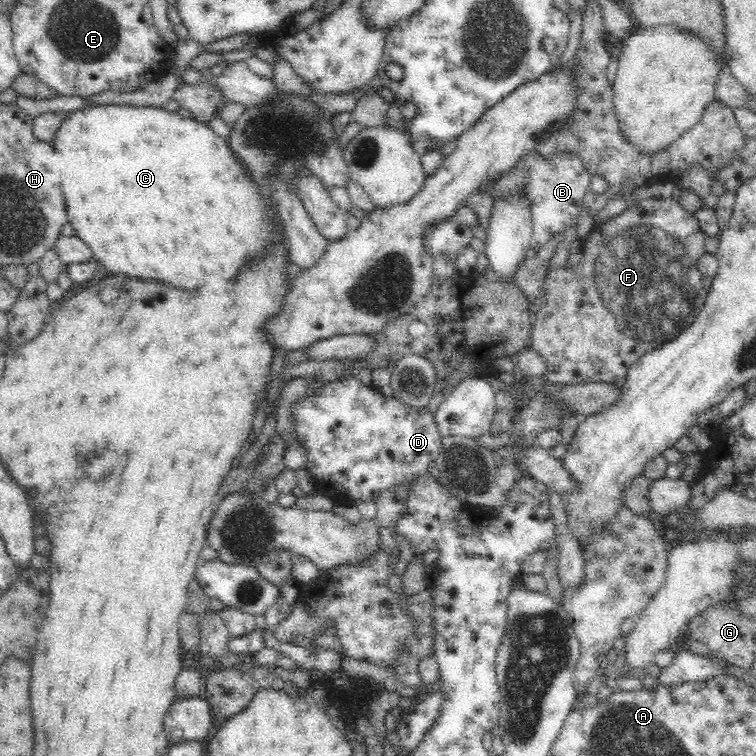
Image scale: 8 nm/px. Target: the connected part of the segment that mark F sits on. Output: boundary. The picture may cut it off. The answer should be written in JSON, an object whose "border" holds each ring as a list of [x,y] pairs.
{"border":[[[677,194],[667,199],[657,197],[641,199],[621,213],[607,218],[601,223],[594,224],[589,235],[581,240],[583,257],[575,267],[551,268],[548,266],[547,275],[544,279],[545,283],[542,288],[545,303],[535,314],[536,320],[531,322],[533,328],[528,346],[544,359],[544,380],[547,383],[560,386],[578,385],[588,382],[613,383],[620,378],[626,377],[629,366],[632,366],[636,360],[640,359],[646,351],[652,351],[660,347],[662,343],[669,342],[682,329],[689,326],[699,314],[701,308],[704,307],[706,291],[703,289],[703,276],[697,268],[697,263],[698,258],[705,253],[704,240],[706,238],[707,234],[700,228],[700,223],[696,220],[694,213],[684,210],[684,207],[679,203]]]}

